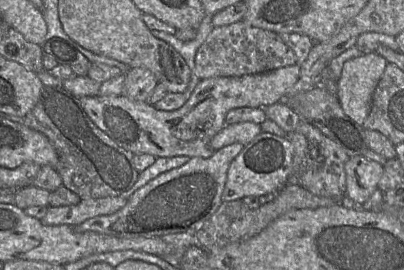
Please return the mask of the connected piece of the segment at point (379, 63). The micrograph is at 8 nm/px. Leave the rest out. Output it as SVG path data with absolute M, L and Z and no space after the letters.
M370 52L346 61L337 81L337 97L347 116L363 125L371 108L373 92L388 61Z

